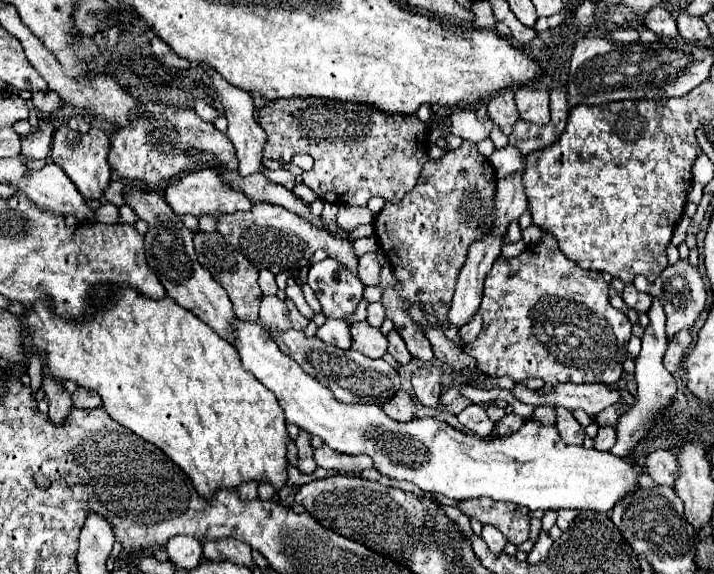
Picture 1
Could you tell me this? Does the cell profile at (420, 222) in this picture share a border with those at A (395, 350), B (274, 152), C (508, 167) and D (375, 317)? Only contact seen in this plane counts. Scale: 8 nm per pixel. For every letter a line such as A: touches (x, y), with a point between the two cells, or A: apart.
A: touches (405, 342)
B: touches (412, 188)
C: touches (493, 168)
D: touches (383, 308)

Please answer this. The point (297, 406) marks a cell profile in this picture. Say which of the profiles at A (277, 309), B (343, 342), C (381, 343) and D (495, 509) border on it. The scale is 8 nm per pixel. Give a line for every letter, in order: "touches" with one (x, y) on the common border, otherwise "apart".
A: touches (264, 326)
B: apart
C: apart
D: touches (496, 500)

